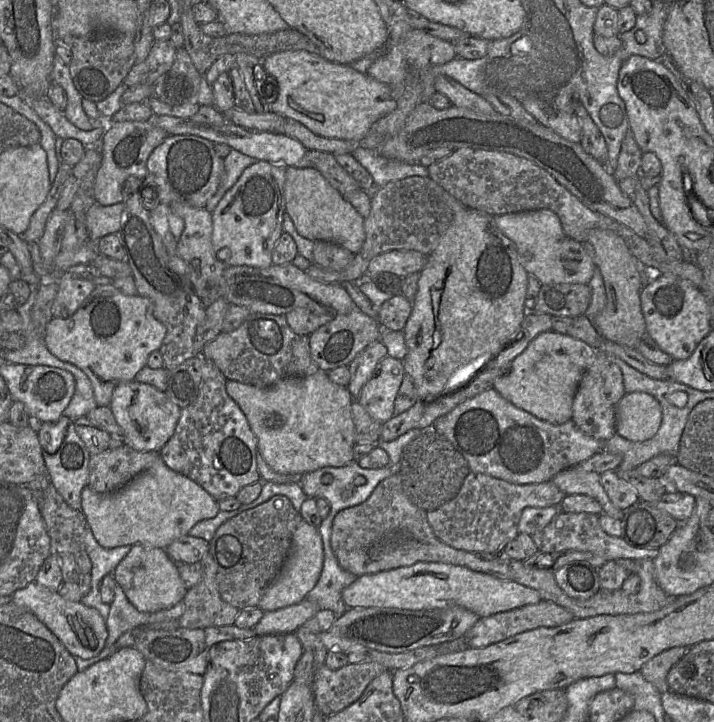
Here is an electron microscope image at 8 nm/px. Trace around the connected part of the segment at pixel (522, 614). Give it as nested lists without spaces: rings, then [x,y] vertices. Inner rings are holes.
[[[541,600],[508,611],[498,612],[491,616],[480,618],[464,635],[468,647],[484,648],[490,644],[503,641],[516,634],[539,627],[557,627],[575,619],[573,613],[549,600]]]

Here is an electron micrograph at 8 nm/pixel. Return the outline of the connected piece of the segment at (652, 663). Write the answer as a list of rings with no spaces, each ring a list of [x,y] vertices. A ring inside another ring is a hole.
[[[673,647],[661,652],[646,662],[640,669],[643,677],[653,684],[660,694],[669,689],[667,675],[671,668],[676,665],[687,653],[689,647]]]

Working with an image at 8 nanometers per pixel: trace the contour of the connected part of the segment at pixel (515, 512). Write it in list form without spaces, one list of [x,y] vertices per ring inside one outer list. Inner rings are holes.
[[[468,463],[466,469],[468,472],[461,479],[456,493],[439,507],[427,511],[427,520],[436,537],[455,549],[497,553],[502,546],[519,534],[518,523],[525,508],[558,506],[566,496],[551,480],[535,484],[513,484],[483,473],[473,472]]]

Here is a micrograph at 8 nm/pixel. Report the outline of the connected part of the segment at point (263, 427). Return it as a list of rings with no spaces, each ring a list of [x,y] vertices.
[[[318,369],[312,375],[286,377],[267,387],[227,380],[226,391],[244,413],[257,439],[258,452],[275,472],[304,474],[327,466],[342,467],[354,460],[355,426],[351,412],[354,398],[347,387],[333,383],[327,371]]]

